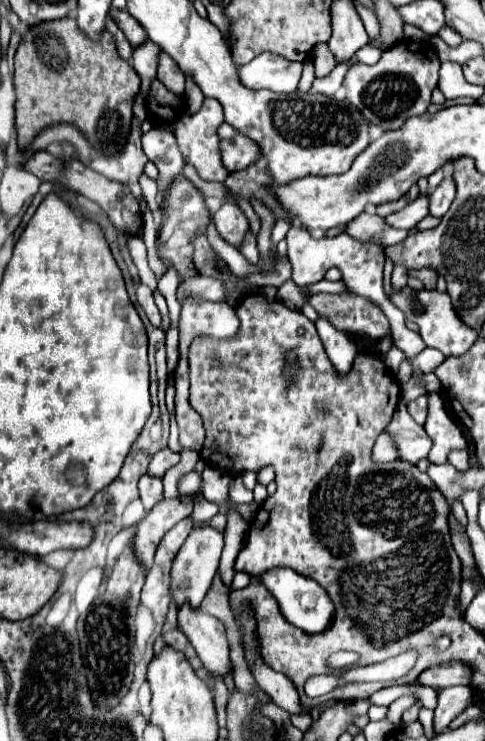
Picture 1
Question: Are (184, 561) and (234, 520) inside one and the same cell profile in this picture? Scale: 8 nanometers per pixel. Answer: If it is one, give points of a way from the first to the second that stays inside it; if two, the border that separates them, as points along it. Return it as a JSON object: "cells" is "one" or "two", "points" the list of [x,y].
{"cells":"two","points":[[218,575],[220,559],[224,548],[224,532]]}

